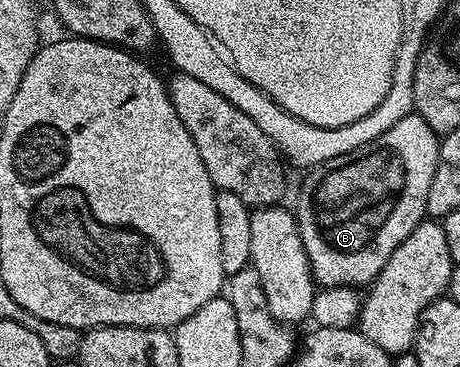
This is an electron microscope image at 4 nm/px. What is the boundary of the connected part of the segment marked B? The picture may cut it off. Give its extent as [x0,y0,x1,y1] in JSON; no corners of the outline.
[296,112,439,289]

